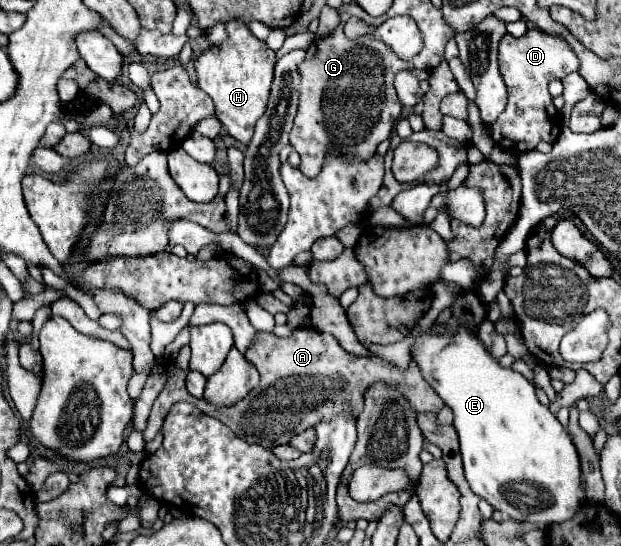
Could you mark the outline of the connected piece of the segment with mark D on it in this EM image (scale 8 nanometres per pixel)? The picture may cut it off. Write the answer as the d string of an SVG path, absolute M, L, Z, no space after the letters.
M531 29L523 37L505 35L499 43L499 71L507 86L508 101L505 111L493 125L489 125L489 135L495 145L521 155L533 151L539 141L555 143L561 133L561 117L553 105L547 85L553 79L563 79L577 69L579 59L571 51L571 47L557 35L547 35L539 29Z

